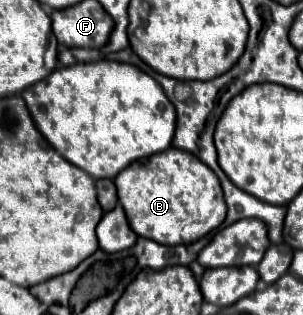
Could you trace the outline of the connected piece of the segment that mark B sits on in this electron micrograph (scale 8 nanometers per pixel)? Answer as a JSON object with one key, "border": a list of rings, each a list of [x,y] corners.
{"border":[[[169,147],[151,157],[133,161],[115,177],[115,185],[117,185],[119,205],[125,209],[131,229],[139,237],[147,237],[163,245],[193,243],[199,237],[213,231],[215,227],[219,227],[225,219],[225,201],[223,201],[223,191],[221,191],[217,175],[203,161],[193,157],[193,153],[187,153],[183,149]]]}

